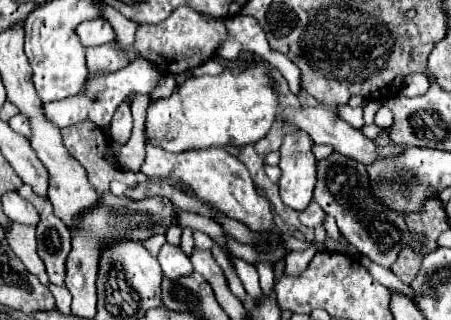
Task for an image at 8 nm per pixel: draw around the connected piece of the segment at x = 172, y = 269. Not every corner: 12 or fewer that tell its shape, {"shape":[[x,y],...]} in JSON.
{"shape":[[164,243],[158,253],[164,277],[194,271],[178,245]]}

